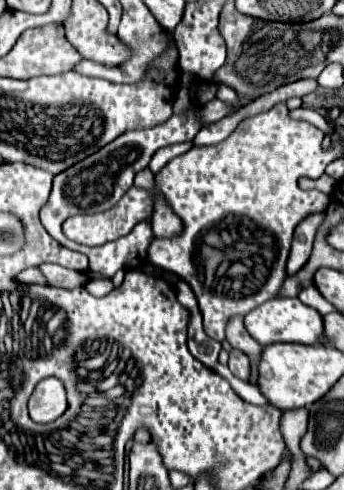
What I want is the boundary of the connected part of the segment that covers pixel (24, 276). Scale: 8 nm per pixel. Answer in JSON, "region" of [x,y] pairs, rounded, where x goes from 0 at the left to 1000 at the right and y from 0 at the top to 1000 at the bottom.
{"region":[[[99,545],[99,549],[70,549],[52,565],[47,565],[58,578],[128,578],[128,561],[116,561],[116,549]]]}

